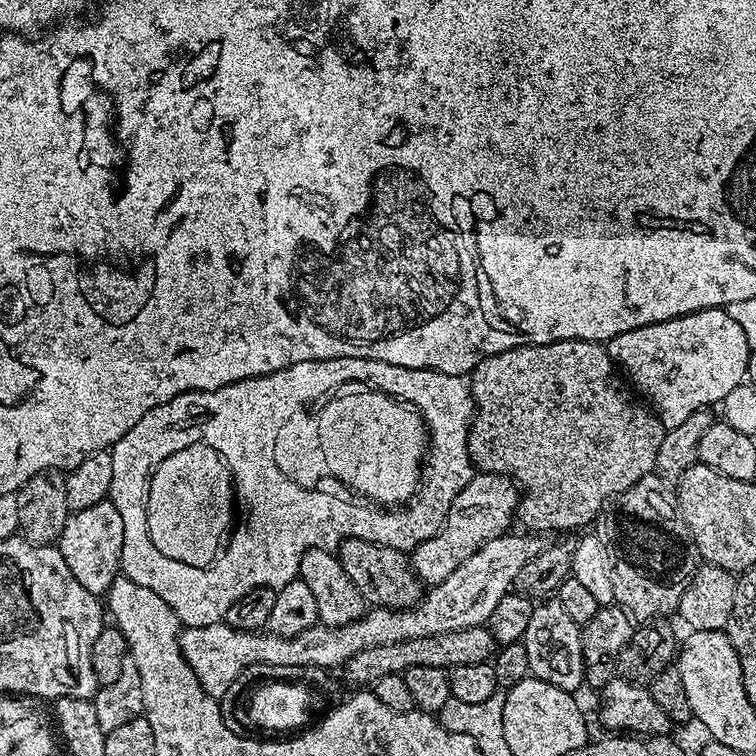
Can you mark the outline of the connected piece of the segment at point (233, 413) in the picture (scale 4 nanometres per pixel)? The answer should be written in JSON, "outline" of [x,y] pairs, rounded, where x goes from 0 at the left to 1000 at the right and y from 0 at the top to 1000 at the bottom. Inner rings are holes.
{"outline":[[[431,474],[430,476],[394,479],[370,492],[325,500],[283,516],[242,519],[214,537],[204,537],[204,542],[193,546],[146,594],[151,611],[151,628],[146,632],[143,660],[161,685],[159,757],[167,765],[172,765],[172,770],[190,775],[193,780],[201,780],[204,786],[209,786],[209,791],[214,791],[214,796],[220,796],[220,802],[230,807],[230,812],[243,831],[255,831],[292,824],[299,807],[304,807],[304,800],[315,796],[320,786],[331,786],[331,780],[337,778],[368,780],[393,766],[397,759],[399,733],[407,725],[444,728],[458,713],[478,713],[544,733],[549,725],[558,722],[558,717],[574,712],[574,706],[585,701],[585,690],[590,690],[590,680],[595,669],[601,669],[601,659],[606,659],[606,653],[611,653],[614,644],[624,636],[627,615],[619,603],[619,562],[624,560],[626,544],[624,509],[614,497],[597,497],[567,487],[538,487],[507,481],[489,474]],[[454,508],[507,519],[544,537],[560,556],[566,586],[563,612],[554,626],[554,644],[549,655],[528,673],[530,677],[504,675],[497,669],[492,669],[487,677],[485,665],[481,665],[483,668],[464,667],[460,661],[443,661],[437,652],[426,651],[422,644],[396,646],[389,638],[366,630],[360,614],[354,614],[353,595],[362,570],[369,566],[370,557],[388,550],[389,542],[398,530],[406,529],[411,537],[417,536],[435,521],[454,515]],[[259,586],[282,591],[290,599],[292,608],[300,614],[303,626],[311,630],[312,624],[311,660],[317,667],[323,665],[323,672],[328,676],[323,683],[323,689],[317,694],[313,692],[306,700],[294,729],[272,751],[253,751],[246,743],[217,737],[198,714],[198,701],[194,700],[196,640],[200,638],[201,624],[222,602]]]}

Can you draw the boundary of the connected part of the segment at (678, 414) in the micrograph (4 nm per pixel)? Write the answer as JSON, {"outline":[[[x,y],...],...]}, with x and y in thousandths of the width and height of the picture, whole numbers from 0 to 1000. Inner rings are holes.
{"outline":[[[935,407],[927,413],[914,413],[897,421],[886,421],[881,426],[856,429],[844,437],[828,437],[828,442],[817,442],[802,455],[804,471],[820,485],[825,485],[836,508],[857,524],[856,533],[861,544],[873,556],[873,562],[882,569],[907,558],[913,548],[940,541],[940,534],[951,536],[971,516],[971,511],[985,507],[989,496],[991,459],[987,442],[971,421],[956,407]]]}

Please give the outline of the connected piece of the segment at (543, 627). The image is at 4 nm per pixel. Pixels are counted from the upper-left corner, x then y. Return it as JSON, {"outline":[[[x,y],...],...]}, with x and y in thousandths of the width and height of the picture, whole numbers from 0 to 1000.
{"outline":[[[714,796],[701,812],[701,828],[696,828],[696,839],[690,848],[696,860],[696,870],[701,870],[700,890],[705,896],[741,909],[746,914],[758,915],[774,903],[772,872],[767,864],[769,827],[762,825],[743,807],[738,796]]]}

